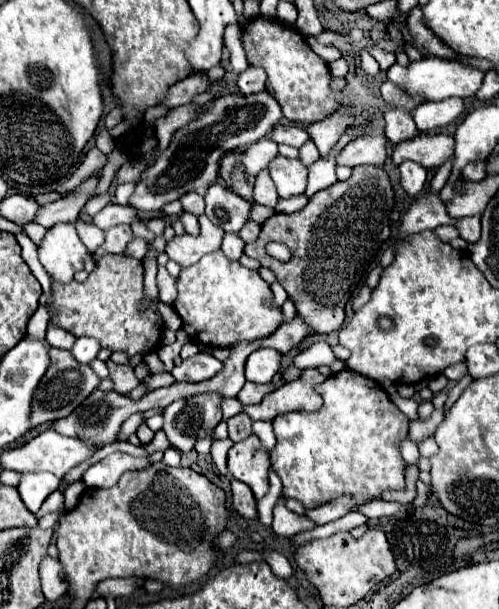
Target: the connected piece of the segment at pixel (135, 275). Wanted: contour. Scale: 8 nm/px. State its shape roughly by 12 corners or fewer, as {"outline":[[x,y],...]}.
{"outline":[[105,254],[85,282],[51,280],[55,326],[129,358],[165,326],[143,264]]}

